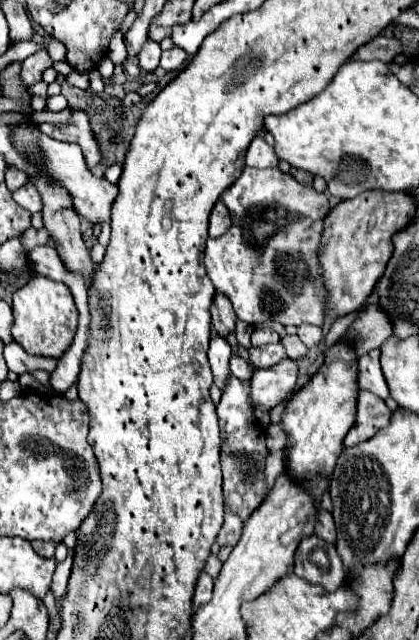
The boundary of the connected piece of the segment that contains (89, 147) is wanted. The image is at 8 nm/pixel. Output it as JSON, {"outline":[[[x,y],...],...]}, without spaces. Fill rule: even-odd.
{"outline":[[[75,110],[67,124],[41,124],[41,132],[59,140],[59,142],[79,144],[89,168],[97,166],[103,158],[101,146],[91,130],[91,124],[89,124],[89,116],[83,110]]]}

